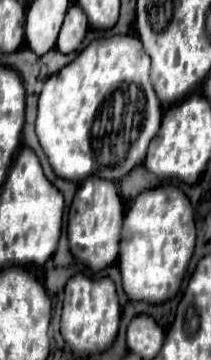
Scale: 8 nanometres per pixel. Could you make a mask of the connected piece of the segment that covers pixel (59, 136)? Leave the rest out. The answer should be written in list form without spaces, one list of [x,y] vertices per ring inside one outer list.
[[[115,35],[89,43],[61,73],[45,81],[39,97],[37,137],[49,159],[53,173],[65,181],[79,183],[85,177],[97,175],[109,181],[123,179],[135,165],[145,159],[149,141],[161,125],[161,103],[149,81],[149,55],[133,35]]]

